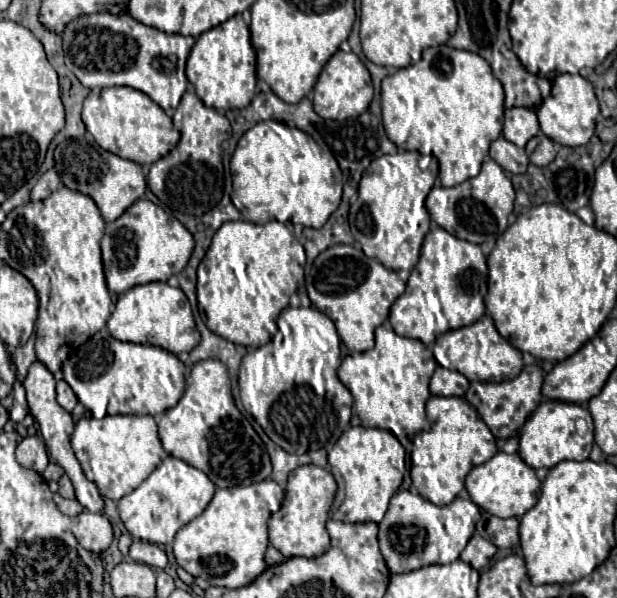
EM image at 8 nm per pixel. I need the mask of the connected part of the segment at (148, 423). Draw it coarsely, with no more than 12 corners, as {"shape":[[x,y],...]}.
{"shape":[[150,415],[78,420],[72,448],[120,500],[166,452]]}

